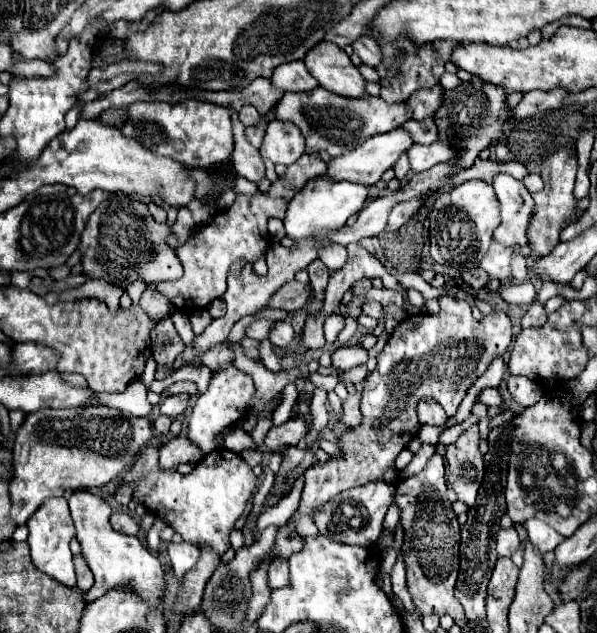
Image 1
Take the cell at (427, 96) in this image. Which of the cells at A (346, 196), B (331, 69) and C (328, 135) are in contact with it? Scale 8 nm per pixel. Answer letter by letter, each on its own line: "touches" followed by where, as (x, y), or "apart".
A: apart
B: apart
C: touches (411, 109)

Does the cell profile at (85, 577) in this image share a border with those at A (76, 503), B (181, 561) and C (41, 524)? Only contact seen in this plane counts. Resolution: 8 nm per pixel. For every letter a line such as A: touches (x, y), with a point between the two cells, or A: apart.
A: touches (86, 564)
B: apart
C: touches (73, 561)

